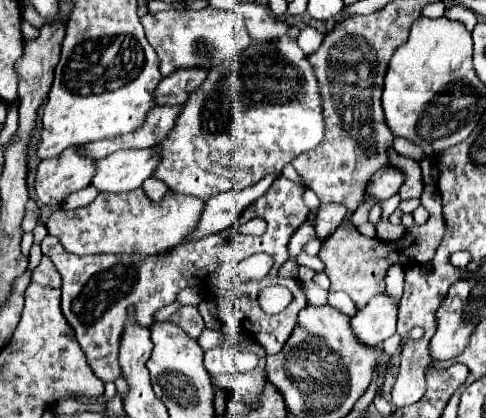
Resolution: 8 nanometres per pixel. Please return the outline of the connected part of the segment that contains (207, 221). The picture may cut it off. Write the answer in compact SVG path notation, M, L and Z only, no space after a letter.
M263 177L257 185L245 187L243 191L225 191L225 193L209 197L209 201L203 209L199 227L195 229L191 239L201 239L201 237L207 237L211 233L233 227L237 217L241 215L241 211L245 207L249 207L255 199L265 195L265 191L271 187L273 179L275 177Z

